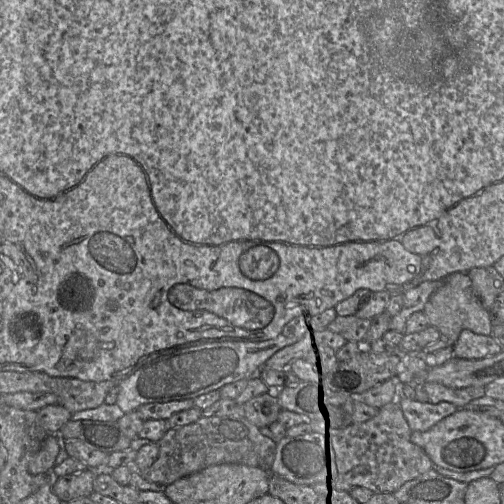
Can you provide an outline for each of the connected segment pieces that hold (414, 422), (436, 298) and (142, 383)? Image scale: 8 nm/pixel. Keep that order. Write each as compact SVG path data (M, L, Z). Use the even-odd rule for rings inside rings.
M398 395L397 399L405 418L413 431L425 432L442 419L452 415L459 408L450 402L436 404L420 402Z
M467 272L452 273L443 279L443 284L426 302L423 312L427 316L429 324L437 328L442 338L452 345L454 345L464 329L481 335L492 334L493 324L490 313L475 295Z
M238 339L206 340L159 351L150 355L142 366L116 384L116 405L128 413L148 403L195 399L219 390L226 384L253 377L277 351L299 339L245 341Z

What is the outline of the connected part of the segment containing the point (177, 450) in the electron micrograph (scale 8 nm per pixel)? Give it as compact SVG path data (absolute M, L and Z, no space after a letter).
M201 416L194 423L191 423L191 424L188 424L185 426L181 426L181 427L175 427L175 428L167 430L165 435L158 442L159 454L158 454L156 461L149 468L146 468L144 470L140 470L139 473L145 480L150 481L150 482L154 482L157 484L161 484L165 487L167 485L175 482L176 480L178 480L180 478L189 476L189 475L194 474L196 472L199 472L199 471L201 471L209 466L219 465L219 464L242 464L242 465L246 465L246 466L256 468L256 469L259 469L262 471L267 471L268 478L269 478L270 468L271 468L272 460L273 460L274 453L275 453L275 445L276 445L276 443L274 441L272 441L270 438L262 435L260 433L260 429L257 426L250 423L245 417L214 417L214 416L203 417L203 416Z

